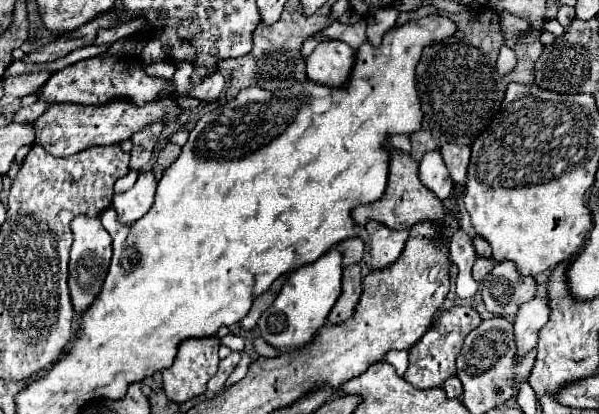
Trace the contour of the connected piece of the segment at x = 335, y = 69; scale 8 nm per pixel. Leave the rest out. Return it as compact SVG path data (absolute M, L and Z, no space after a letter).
M324 41L308 55L308 79L318 85L340 87L348 83L356 51L342 41Z

